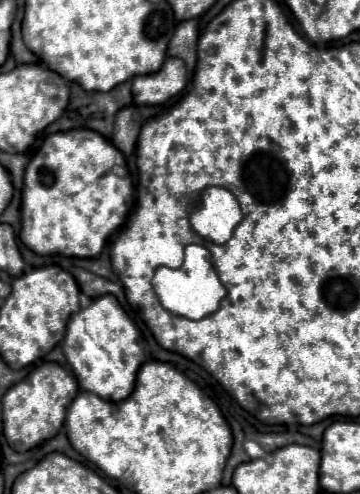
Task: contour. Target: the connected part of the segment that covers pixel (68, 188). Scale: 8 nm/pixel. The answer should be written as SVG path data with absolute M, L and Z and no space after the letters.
M72 129L46 137L24 173L20 241L38 255L98 257L110 233L125 223L134 199L131 176L120 177L118 167L126 167L124 155L92 129Z

